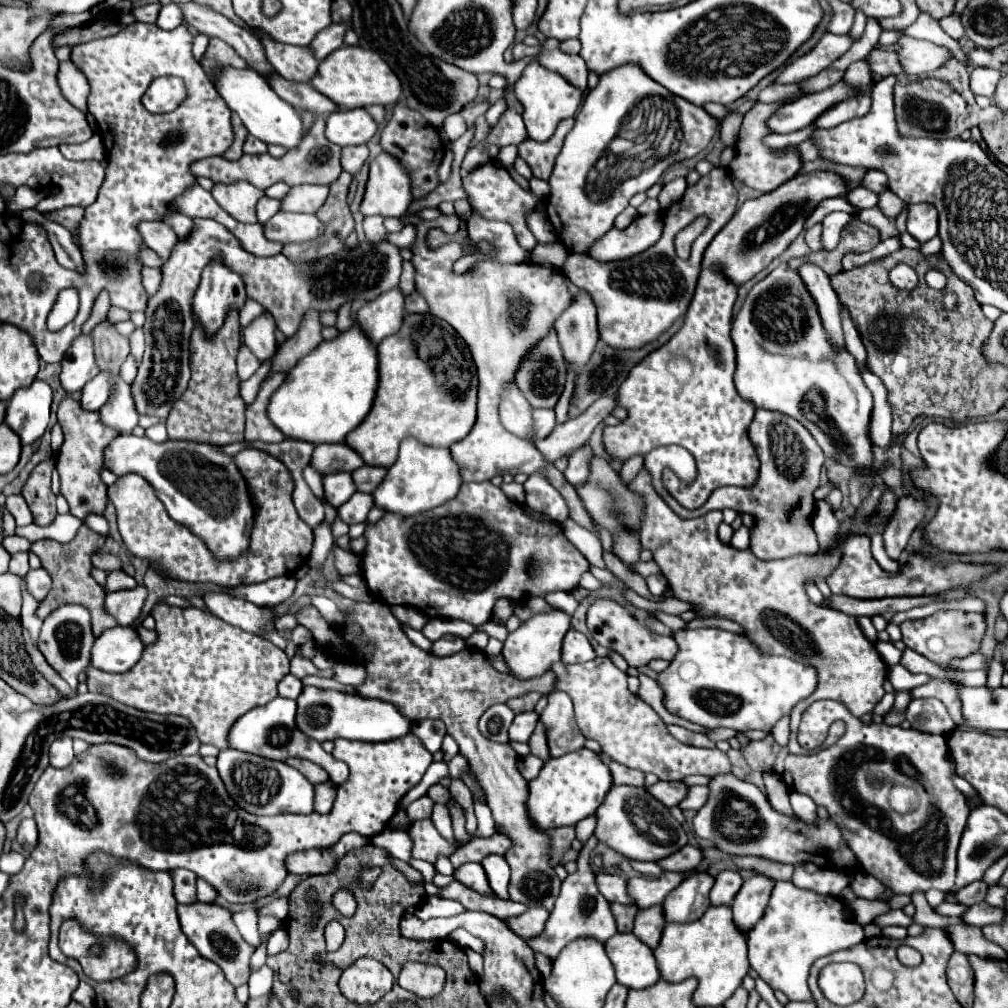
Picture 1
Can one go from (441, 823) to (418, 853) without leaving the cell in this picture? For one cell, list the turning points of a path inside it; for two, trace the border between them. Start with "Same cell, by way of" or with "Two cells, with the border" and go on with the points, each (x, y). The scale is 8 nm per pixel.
Two cells, with the border (430, 818), (432, 819), (440, 835), (442, 835), (444, 839), (451, 841), (451, 843), (459, 843), (460, 847)

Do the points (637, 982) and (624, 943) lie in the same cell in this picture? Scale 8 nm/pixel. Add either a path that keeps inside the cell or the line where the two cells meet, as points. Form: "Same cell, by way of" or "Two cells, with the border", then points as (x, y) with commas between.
Same cell, by way of (629, 963)

